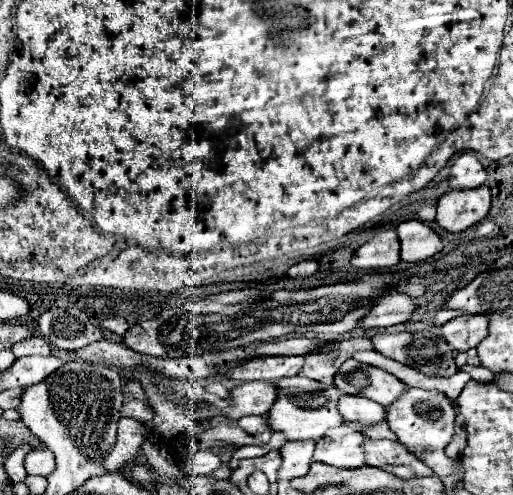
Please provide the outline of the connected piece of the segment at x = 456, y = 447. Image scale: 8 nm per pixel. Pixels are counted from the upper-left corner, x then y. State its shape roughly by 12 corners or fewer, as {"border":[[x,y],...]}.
{"border":[[456,416],[456,434],[446,446],[450,458],[460,458],[466,444],[464,422]]}

